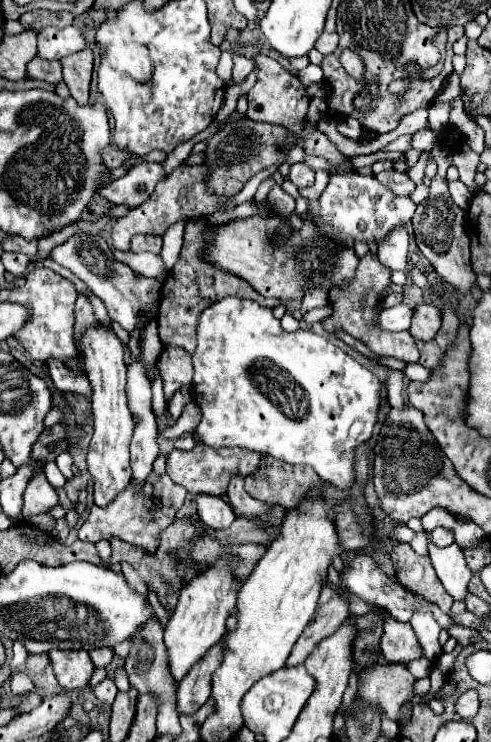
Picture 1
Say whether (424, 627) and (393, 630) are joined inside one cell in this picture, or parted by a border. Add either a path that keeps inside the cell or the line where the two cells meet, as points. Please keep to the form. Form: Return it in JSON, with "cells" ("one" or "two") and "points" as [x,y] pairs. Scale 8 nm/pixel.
{"cells":"two","points":[[410,623],[412,625],[412,628],[414,629],[414,632],[416,633],[416,636],[418,637],[421,649],[423,650],[423,657]]}

